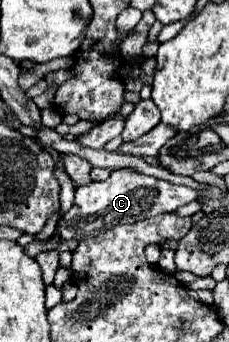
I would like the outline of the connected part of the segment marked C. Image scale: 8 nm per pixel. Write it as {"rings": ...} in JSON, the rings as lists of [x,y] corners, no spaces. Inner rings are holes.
{"rings":[[[131,168],[113,170],[105,182],[91,182],[75,190],[75,206],[57,222],[55,236],[61,240],[83,240],[85,236],[97,236],[97,232],[105,232],[105,228],[113,228],[117,224],[133,224],[157,214],[175,212],[179,206],[189,204],[195,198],[197,192],[187,186],[149,178]]]}

